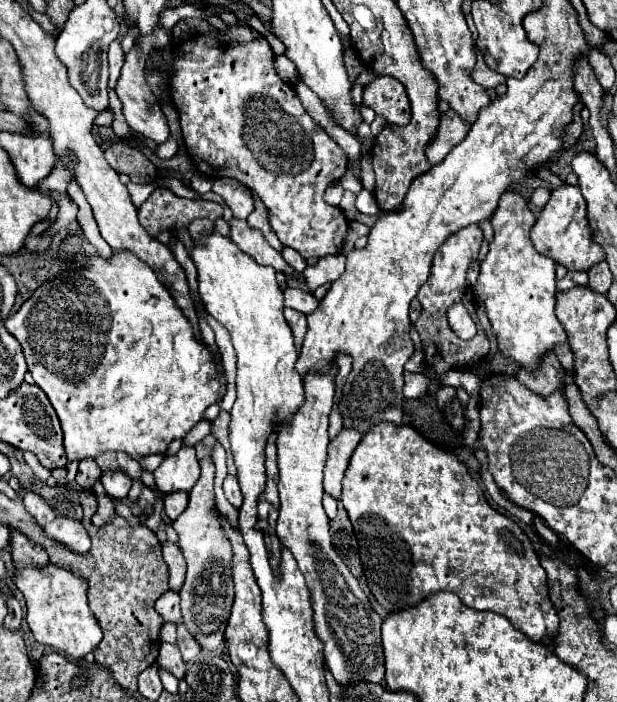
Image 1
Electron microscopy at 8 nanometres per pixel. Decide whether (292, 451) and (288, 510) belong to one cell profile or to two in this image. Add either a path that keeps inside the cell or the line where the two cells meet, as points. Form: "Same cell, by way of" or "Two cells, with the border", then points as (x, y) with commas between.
Same cell, by way of (293, 494)

